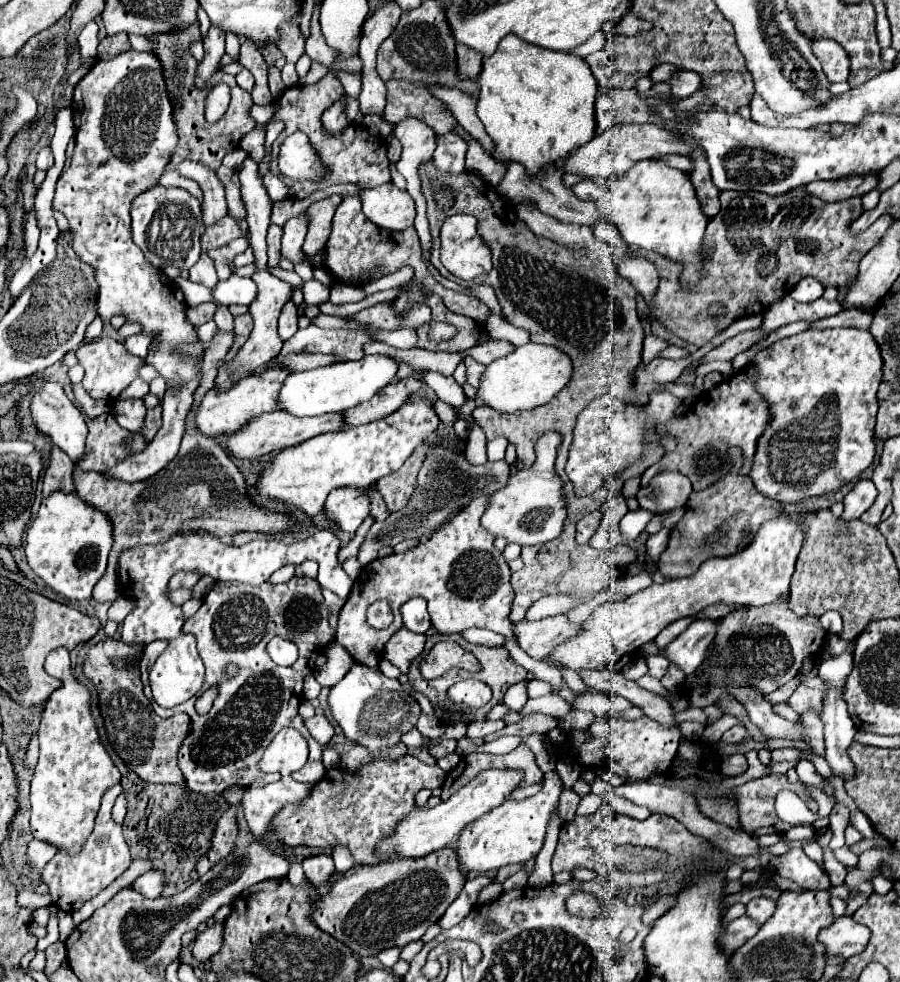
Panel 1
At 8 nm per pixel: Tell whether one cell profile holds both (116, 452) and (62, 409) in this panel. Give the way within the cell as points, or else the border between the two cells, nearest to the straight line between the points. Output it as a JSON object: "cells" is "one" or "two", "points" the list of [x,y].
{"cells":"two","points":[[76,464],[79,461],[81,461],[82,456],[85,454],[86,434],[88,428],[88,425],[86,424],[86,417]]}

